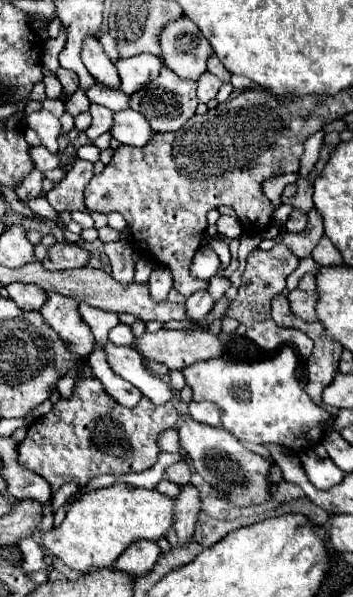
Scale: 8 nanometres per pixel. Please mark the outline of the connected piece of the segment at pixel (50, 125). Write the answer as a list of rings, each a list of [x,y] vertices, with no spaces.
[[[41,109],[39,113],[31,113],[27,117],[27,125],[37,131],[43,147],[47,147],[51,153],[57,153],[57,149],[59,149],[57,139],[61,135],[61,123],[53,113],[49,113],[45,109]]]

